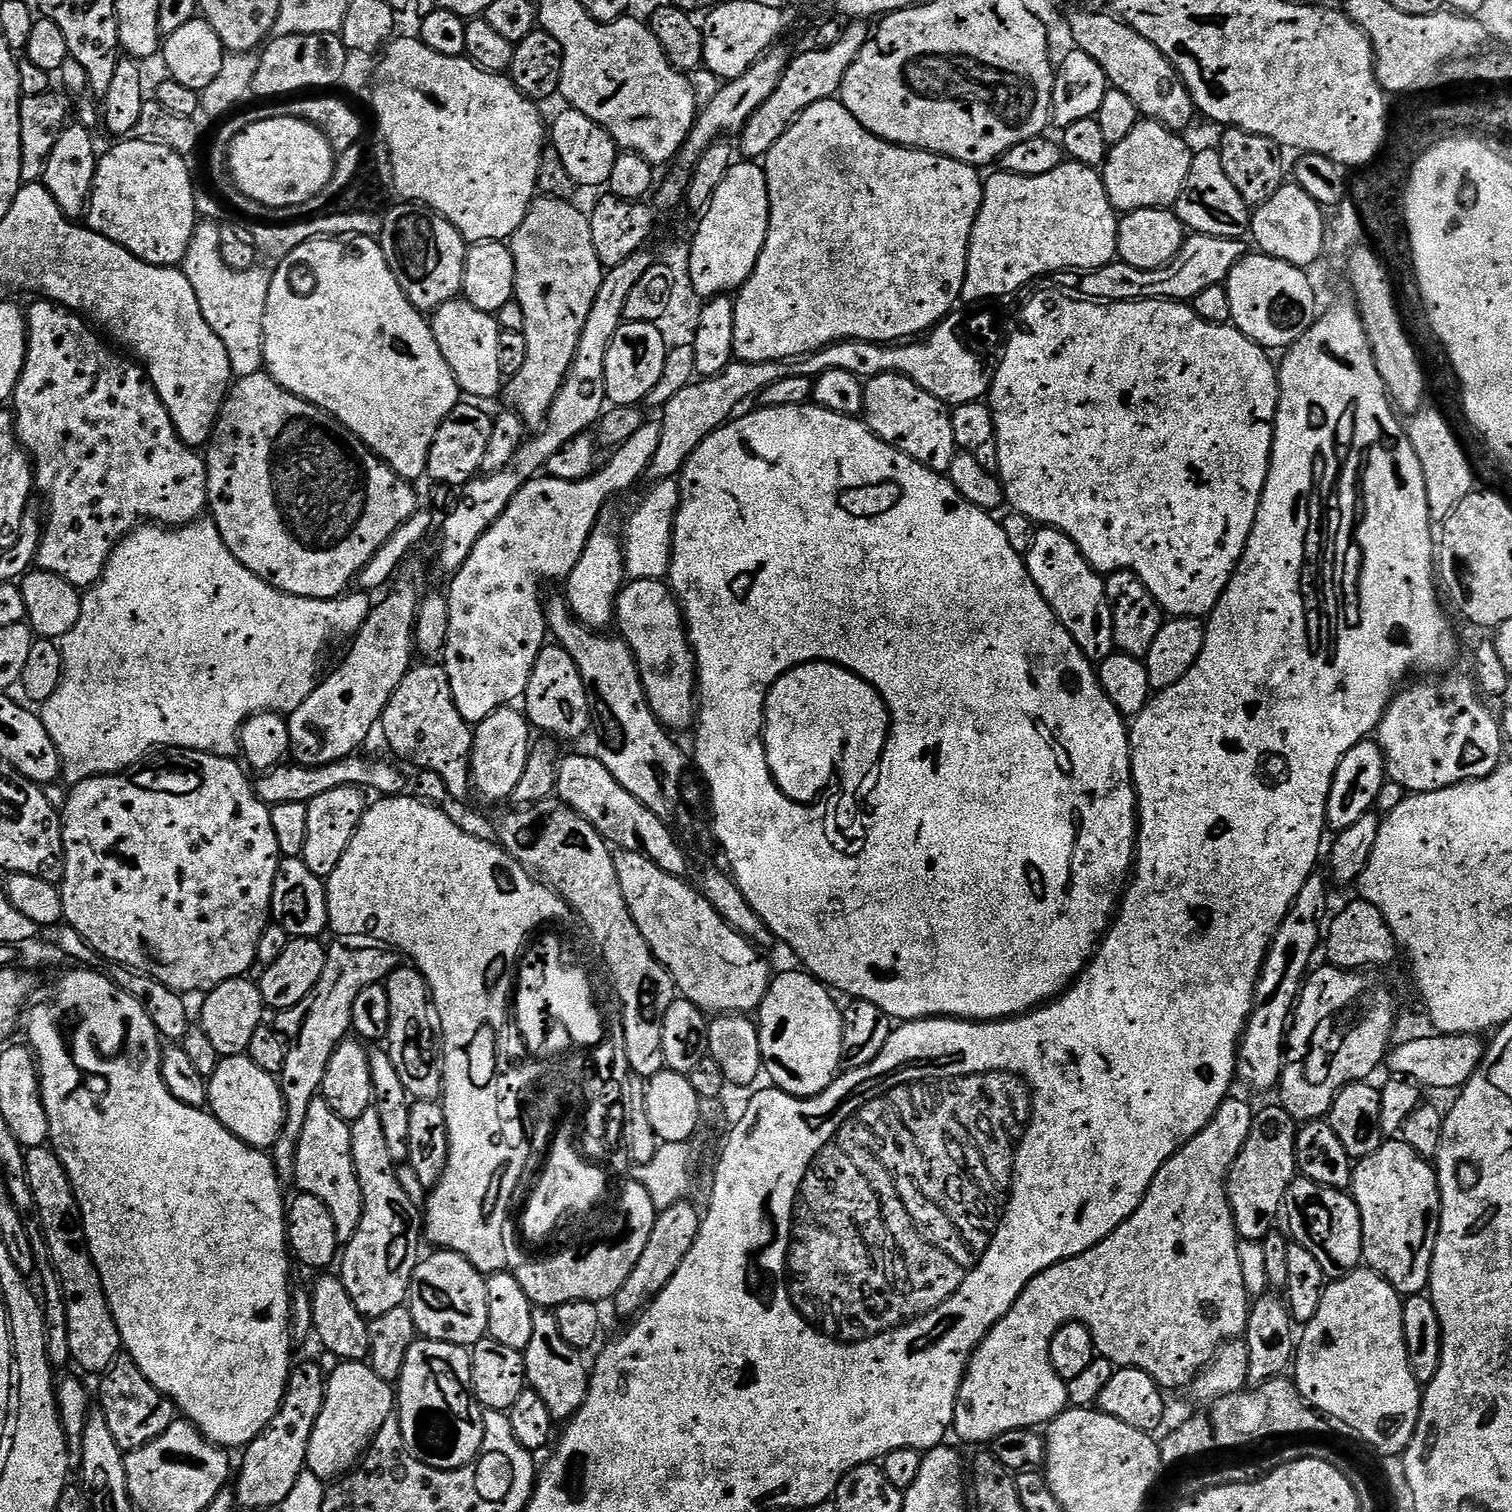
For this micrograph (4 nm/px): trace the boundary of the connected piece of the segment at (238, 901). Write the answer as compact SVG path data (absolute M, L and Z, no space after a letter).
M169 748L157 751L111 776L95 776L83 780L67 793L67 800L60 818L64 839L64 878L59 881L60 897L64 907L64 920L105 961L122 964L134 972L152 976L179 994L200 992L207 994L222 982L243 977L251 964L257 963L258 938L270 923L274 874L281 862L278 838L274 838L274 826L270 822L269 805L256 797L253 781L236 765L235 759L216 756L212 752L196 752L193 749Z

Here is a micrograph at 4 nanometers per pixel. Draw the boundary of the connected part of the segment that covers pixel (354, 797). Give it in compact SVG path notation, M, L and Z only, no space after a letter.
M338 786L338 790L318 794L318 798L308 803L306 846L302 859L306 862L306 866L310 866L310 874L321 878L334 874L334 866L342 862L342 854L346 854L346 846L350 846L350 838L354 838L354 830L358 830L369 803L365 789L354 786Z

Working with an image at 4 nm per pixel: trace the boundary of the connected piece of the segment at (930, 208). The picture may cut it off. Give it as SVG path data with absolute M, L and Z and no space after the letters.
M833 98L831 100L823 100L822 102L814 102L814 106L810 106L802 115L797 116L788 125L786 134L782 134L782 138L778 138L778 142L774 142L774 146L768 151L768 155L763 157L762 167L766 174L766 186L770 194L770 226L766 234L766 242L762 246L762 254L758 254L758 262L754 266L750 278L738 289L734 296L736 309L734 310L734 350L732 354L737 361L745 364L770 362L771 360L791 362L801 356L811 356L813 352L822 350L831 344L837 344L840 340L872 340L876 344L904 342L909 338L919 337L921 334L935 328L941 320L945 319L951 313L948 311L956 303L961 303L964 294L964 279L966 278L966 270L968 269L968 247L970 246L972 231L974 230L974 222L978 218L978 210L982 206L982 198L984 197L984 180L982 176L976 173L979 171L973 165L963 164L949 156L940 156L937 152L923 152L921 148L905 148L899 144L892 144L889 140L878 138L873 132L865 130L862 122L858 122L858 118L854 118L854 114L850 114L850 110L846 110L843 102Z

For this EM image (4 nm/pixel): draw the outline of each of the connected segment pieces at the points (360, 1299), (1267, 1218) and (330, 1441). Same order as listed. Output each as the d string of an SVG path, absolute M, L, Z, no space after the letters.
M373 1106L362 1114L362 1118L351 1121L352 1157L354 1170L358 1174L358 1182L362 1186L362 1222L358 1222L358 1230L348 1244L343 1245L342 1255L338 1260L338 1279L346 1286L346 1294L354 1301L354 1306L366 1318L387 1314L389 1310L405 1307L408 1294L412 1290L412 1275L418 1263L420 1240L422 1244L422 1212L410 1197L402 1190L396 1173L397 1161L390 1158L390 1150L386 1147L386 1133L382 1130L382 1118L378 1118L378 1110Z
M1272 1102L1269 1108L1259 1109L1253 1118L1253 1126L1247 1135L1245 1145L1234 1158L1224 1189L1230 1202L1234 1226L1240 1240L1263 1242L1274 1231L1272 1224L1276 1215L1281 1215L1286 1190L1297 1179L1296 1133L1298 1121L1279 1103Z
M340 1362L330 1372L324 1386L322 1414L318 1414L318 1422L314 1422L314 1434L310 1434L310 1450L308 1451L307 1471L313 1472L317 1478L325 1482L335 1481L356 1467L364 1453L372 1446L372 1439L382 1430L382 1422L394 1414L398 1400L394 1395L393 1385L387 1384L374 1370L364 1362Z

